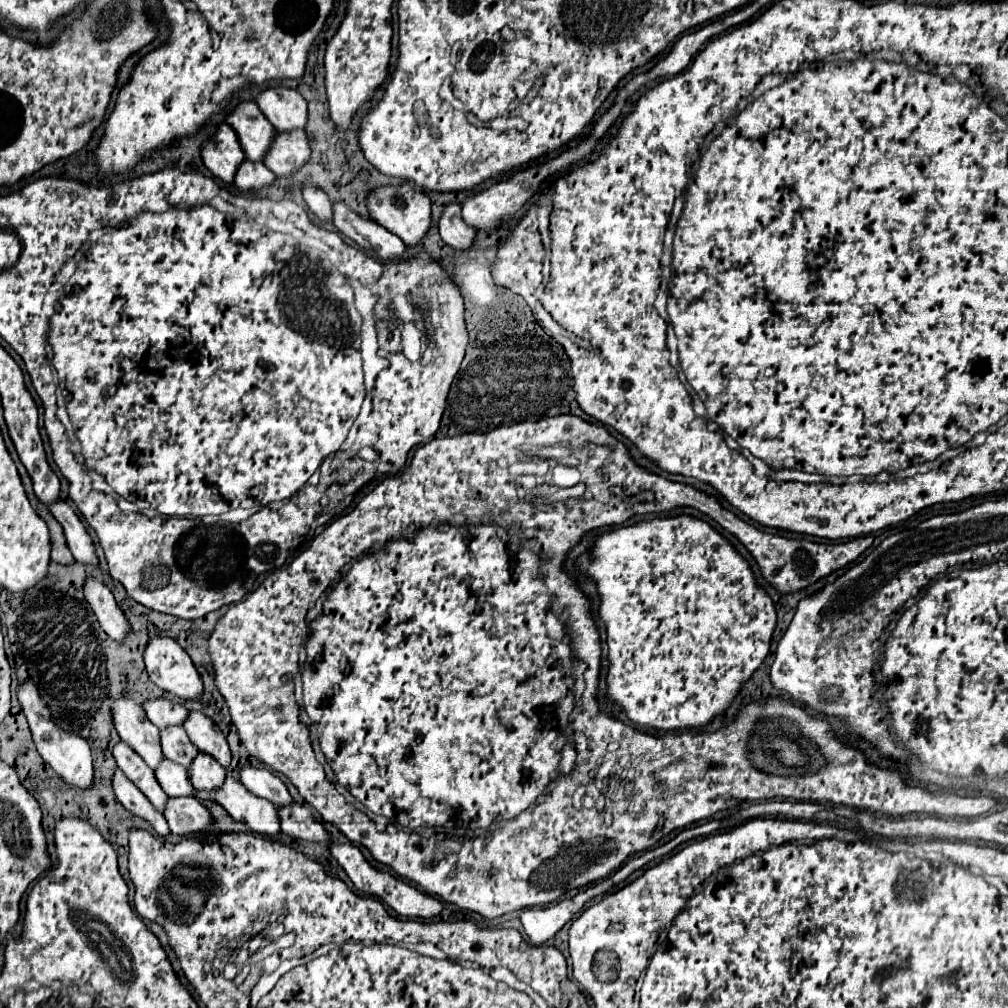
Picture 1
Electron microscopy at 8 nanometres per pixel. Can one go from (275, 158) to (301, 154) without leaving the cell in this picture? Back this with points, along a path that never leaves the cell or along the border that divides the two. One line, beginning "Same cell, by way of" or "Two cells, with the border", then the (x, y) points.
Same cell, by way of (288, 154)

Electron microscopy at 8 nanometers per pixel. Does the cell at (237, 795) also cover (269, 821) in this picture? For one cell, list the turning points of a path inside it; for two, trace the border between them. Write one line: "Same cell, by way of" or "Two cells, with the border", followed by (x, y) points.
Same cell, by way of (252, 809), (263, 821)

